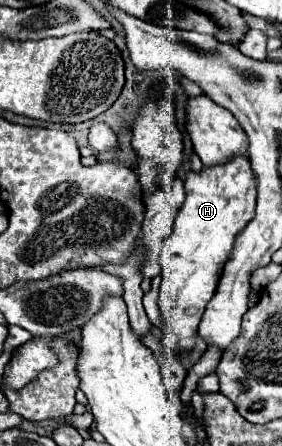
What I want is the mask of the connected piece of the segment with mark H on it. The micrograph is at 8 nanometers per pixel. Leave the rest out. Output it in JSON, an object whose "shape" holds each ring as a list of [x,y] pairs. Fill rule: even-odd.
{"shape":[[[238,154],[236,158],[228,160],[226,164],[220,166],[210,166],[202,168],[200,172],[188,170],[186,180],[184,180],[184,190],[186,190],[186,200],[176,212],[176,222],[170,238],[164,240],[162,244],[162,256],[160,256],[160,266],[162,266],[162,286],[160,286],[160,310],[162,318],[166,324],[164,330],[164,346],[168,350],[168,356],[176,356],[182,352],[190,352],[194,348],[194,332],[198,328],[198,322],[204,314],[206,304],[214,296],[220,270],[230,258],[230,250],[234,244],[234,236],[246,226],[248,218],[254,216],[254,206],[256,206],[256,176],[252,170],[252,164],[248,158]]]}

